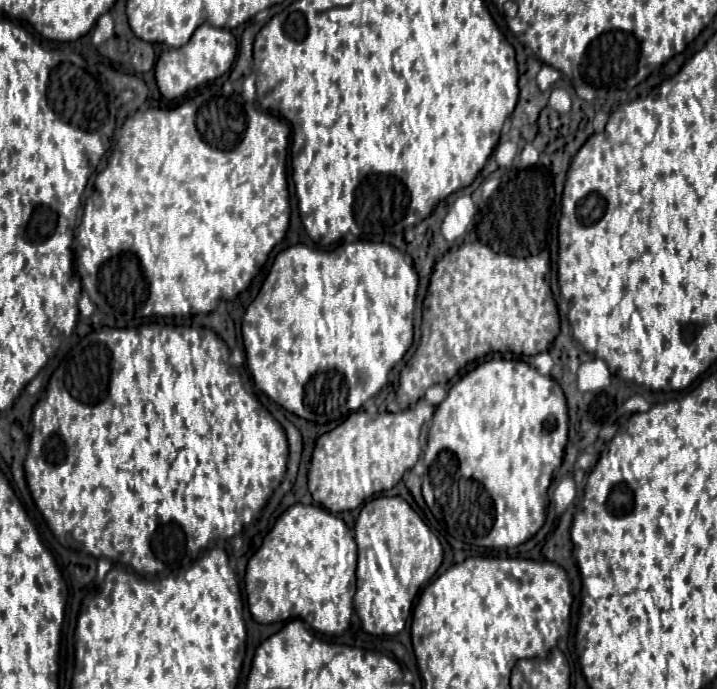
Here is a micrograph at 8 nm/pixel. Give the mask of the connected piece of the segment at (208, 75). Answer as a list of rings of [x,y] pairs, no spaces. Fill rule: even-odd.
[[[203,23],[195,29],[189,43],[181,45],[179,49],[165,49],[159,55],[157,65],[155,65],[157,87],[165,99],[177,99],[183,93],[207,81],[213,81],[221,77],[225,71],[229,71],[235,59],[235,53],[237,53],[237,41],[229,29],[219,29],[219,27],[213,27],[211,23]]]

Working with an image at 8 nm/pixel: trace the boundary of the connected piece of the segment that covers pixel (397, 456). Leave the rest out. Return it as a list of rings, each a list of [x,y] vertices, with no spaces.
[[[417,401],[413,407],[399,413],[377,413],[375,419],[365,411],[351,413],[315,443],[307,473],[313,499],[327,511],[341,513],[357,509],[365,499],[395,487],[403,473],[417,463],[433,411],[433,405]]]

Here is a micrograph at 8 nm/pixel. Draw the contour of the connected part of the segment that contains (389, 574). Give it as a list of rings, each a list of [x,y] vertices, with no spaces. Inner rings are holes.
[[[375,497],[367,501],[355,521],[355,541],[359,559],[353,603],[361,625],[371,635],[397,635],[411,615],[419,589],[433,579],[441,565],[441,543],[401,497]]]

